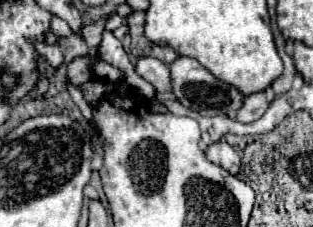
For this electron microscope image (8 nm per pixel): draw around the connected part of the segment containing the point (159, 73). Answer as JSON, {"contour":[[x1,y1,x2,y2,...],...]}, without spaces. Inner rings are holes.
{"contour":[[140,58,136,64,136,72,148,80,158,92,170,92,172,90,172,78,170,78,170,68,168,64,156,60,156,58]]}

